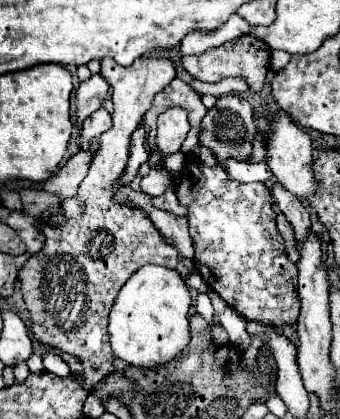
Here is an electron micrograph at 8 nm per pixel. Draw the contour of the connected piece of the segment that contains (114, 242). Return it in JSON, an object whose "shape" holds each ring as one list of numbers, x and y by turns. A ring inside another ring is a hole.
{"shape":[[139,57,129,67,121,67,111,59,101,59,101,75,113,87,113,127,103,133,99,151,77,195,61,203,65,223,41,223,45,245,39,253,33,253,19,271,23,299,33,321,33,337,45,345,77,355,83,361,87,387,97,385,115,369,115,355,107,337,107,317,119,289,145,263,171,269,177,265,177,249,163,241,161,233,151,225,151,219,139,213,139,209,131,209,131,205,117,205,113,199,121,189,117,179,123,175,129,161,133,131,151,107,155,93,175,77,173,59]]}

